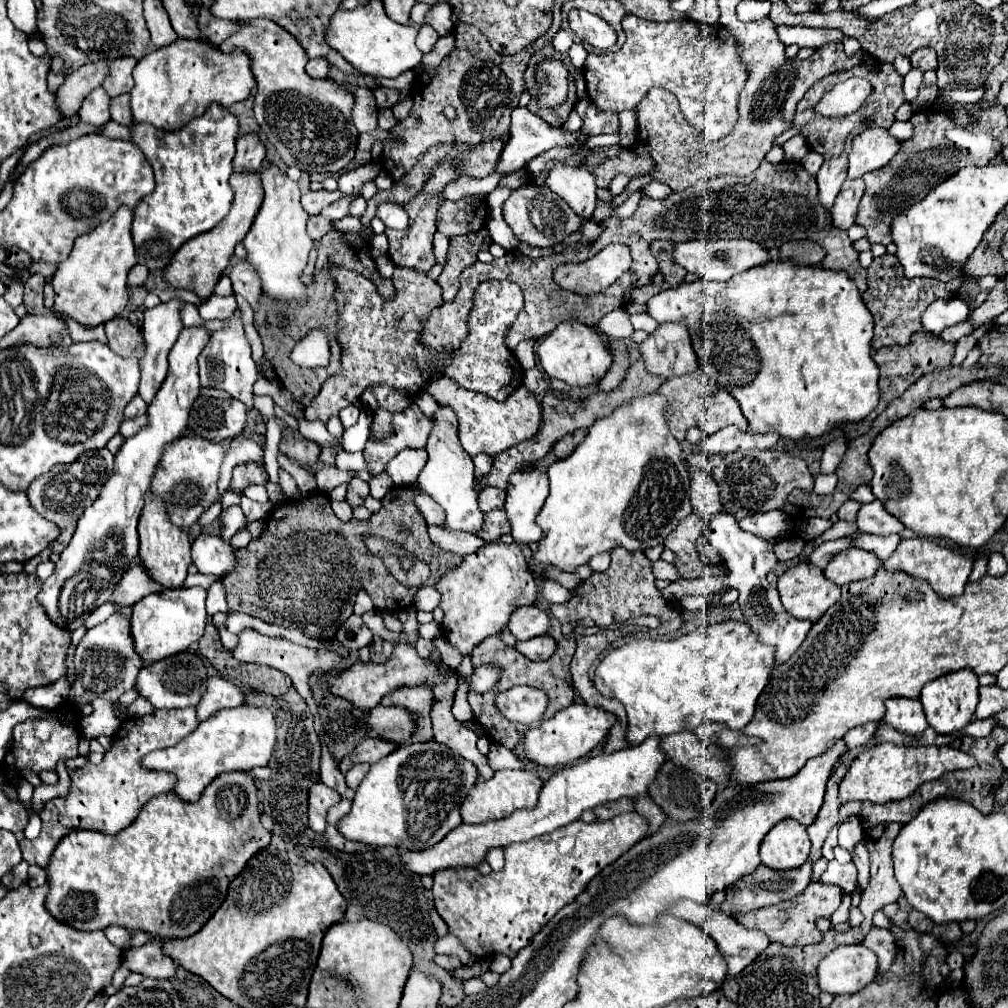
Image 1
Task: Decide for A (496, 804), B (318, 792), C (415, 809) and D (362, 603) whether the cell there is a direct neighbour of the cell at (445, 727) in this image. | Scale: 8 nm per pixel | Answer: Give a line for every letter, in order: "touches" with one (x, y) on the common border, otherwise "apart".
A: touches (488, 778)
B: apart
C: touches (461, 755)
D: apart

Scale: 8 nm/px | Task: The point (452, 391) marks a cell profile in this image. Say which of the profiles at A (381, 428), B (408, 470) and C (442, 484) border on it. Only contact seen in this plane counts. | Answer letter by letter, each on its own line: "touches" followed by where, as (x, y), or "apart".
A: apart
B: apart
C: touches (457, 429)

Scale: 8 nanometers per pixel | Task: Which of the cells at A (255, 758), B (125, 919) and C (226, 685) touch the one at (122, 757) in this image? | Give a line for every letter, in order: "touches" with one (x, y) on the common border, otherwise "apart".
A: touches (164, 748)
B: touches (104, 832)
C: touches (196, 714)

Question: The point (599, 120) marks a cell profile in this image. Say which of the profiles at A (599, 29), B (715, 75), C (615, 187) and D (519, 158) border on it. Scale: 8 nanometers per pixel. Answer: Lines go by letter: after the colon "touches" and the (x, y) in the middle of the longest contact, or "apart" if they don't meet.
A: apart
B: touches (601, 108)
C: apart
D: touches (585, 131)

